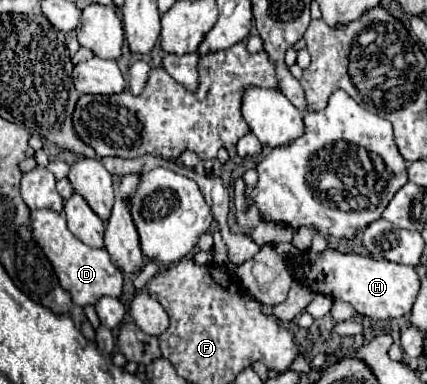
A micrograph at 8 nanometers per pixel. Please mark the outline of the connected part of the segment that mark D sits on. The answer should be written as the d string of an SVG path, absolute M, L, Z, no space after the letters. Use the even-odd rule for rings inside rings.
M52 209L30 211L30 229L32 229L36 243L40 245L40 249L52 263L62 289L66 289L72 295L72 301L76 305L80 305L80 307L94 305L104 295L110 295L110 297L122 295L122 285L124 285L122 271L116 265L112 265L106 249L94 249L94 247L88 247L82 241L78 241L70 233L66 219L60 213L56 213Z

